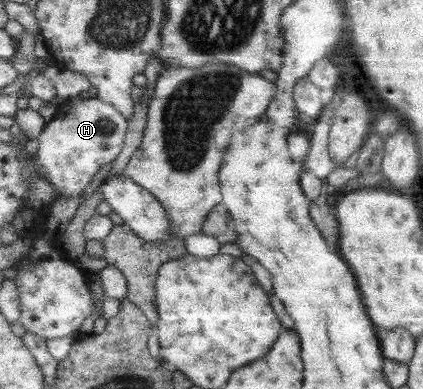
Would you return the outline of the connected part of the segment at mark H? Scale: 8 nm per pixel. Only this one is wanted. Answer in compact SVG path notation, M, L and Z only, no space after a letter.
M75 96L58 104L56 114L35 141L35 153L60 195L81 195L93 175L105 163L118 158L125 145L129 124L115 105L98 97L80 99Z

